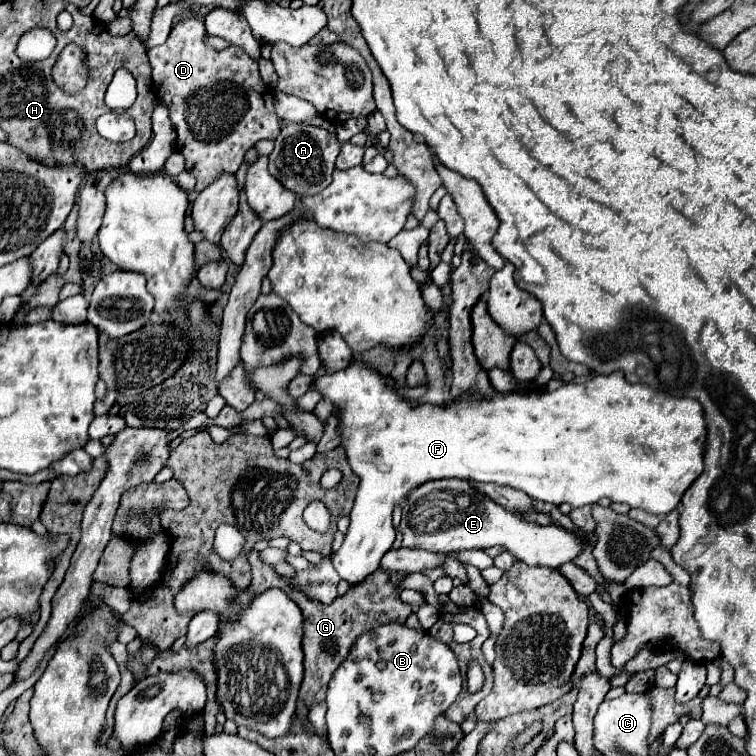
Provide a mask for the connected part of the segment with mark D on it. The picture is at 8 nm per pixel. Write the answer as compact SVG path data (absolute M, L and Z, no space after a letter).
M187 17L171 29L169 39L163 45L147 51L153 69L151 75L155 93L169 103L169 117L177 129L177 145L181 145L179 151L185 157L187 171L197 177L197 191L203 191L221 173L237 173L247 149L261 139L275 139L279 135L273 93L271 87L259 77L257 61L235 45L217 51L205 43L205 37L207 33L203 21L197 17Z

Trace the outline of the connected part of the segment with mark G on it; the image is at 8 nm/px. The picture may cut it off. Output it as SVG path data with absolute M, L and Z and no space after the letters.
M257 551L249 553L249 563L251 563L251 571L253 571L253 581L251 581L249 589L243 592L243 595L239 595L234 606L235 612L239 611L238 605L243 607L248 605L255 595L259 595L259 593L263 593L265 589L271 589L271 587L283 589L303 611L303 617L305 617L305 635L303 635L305 677L303 677L303 685L301 685L301 691L299 691L299 699L307 707L325 699L329 679L337 671L337 667L343 663L343 659L347 659L347 655L351 651L351 645L355 643L355 637L359 637L367 631L373 631L375 627L381 627L383 623L405 623L405 619L413 613L413 607L399 599L399 593L401 593L399 583L407 577L407 573L403 573L403 571L377 569L363 583L351 587L343 597L337 597L331 605L323 605L323 603L319 603L315 599L309 599L303 593L287 587L283 583L281 575L277 575L271 565L265 565L259 559Z

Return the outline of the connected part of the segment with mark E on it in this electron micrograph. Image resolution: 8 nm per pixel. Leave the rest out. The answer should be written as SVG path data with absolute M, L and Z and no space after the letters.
M437 479L415 487L403 505L399 529L403 533L403 547L433 545L439 553L453 553L457 549L485 549L503 545L515 555L517 561L551 569L573 561L583 549L581 539L567 529L553 523L541 527L533 521L519 519L515 513L503 509L463 479Z

